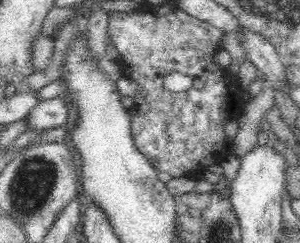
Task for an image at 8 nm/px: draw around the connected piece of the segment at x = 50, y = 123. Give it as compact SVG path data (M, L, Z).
M63 98L41 100L29 113L29 129L51 130L66 124L69 117L69 105Z

